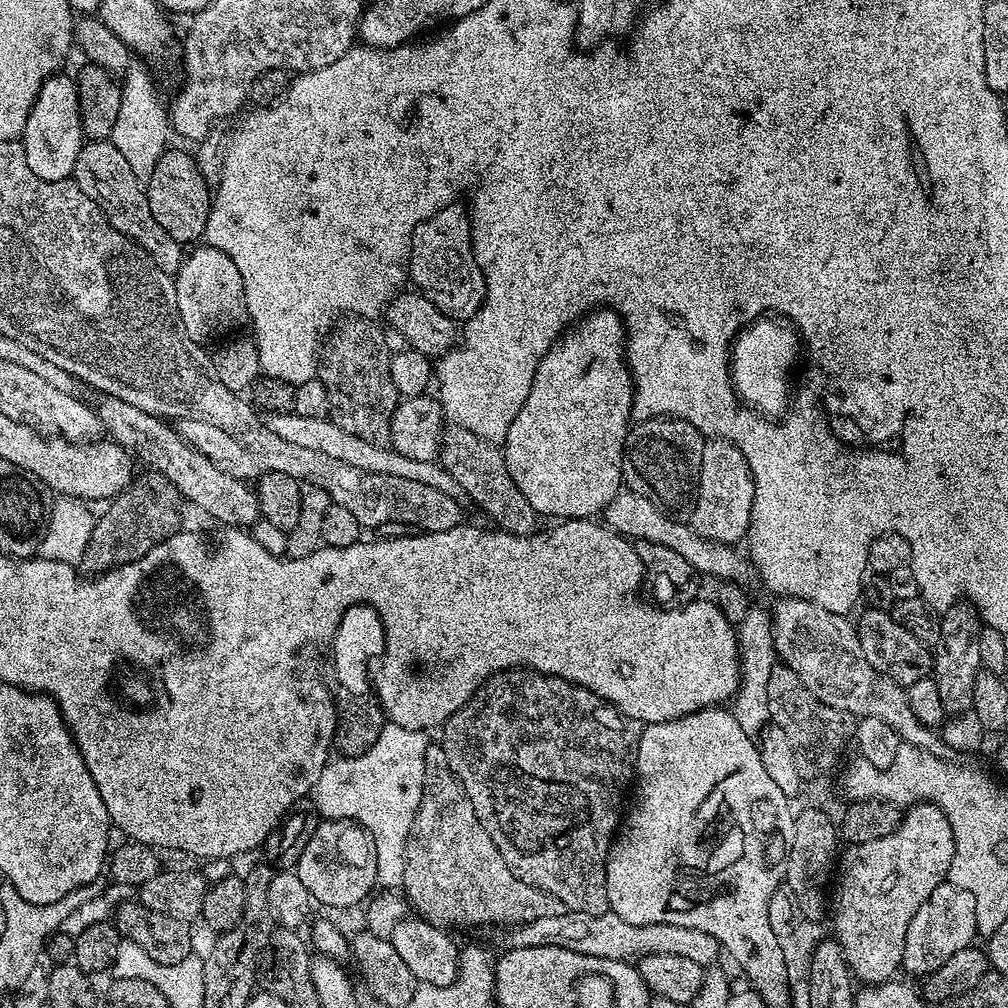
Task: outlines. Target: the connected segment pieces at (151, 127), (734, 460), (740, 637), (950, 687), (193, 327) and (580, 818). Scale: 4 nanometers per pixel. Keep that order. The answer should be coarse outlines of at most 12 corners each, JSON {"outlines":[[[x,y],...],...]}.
{"outlines":[[[129,64],[111,142],[142,182],[173,135],[152,76]],[[709,439],[696,531],[718,544],[748,534],[754,482],[742,450]],[[771,613],[737,627],[740,684],[730,711],[753,738],[771,721],[767,683],[778,662]],[[980,613],[939,621],[934,679],[948,716],[972,711],[982,670]],[[222,250],[189,251],[180,317],[205,342],[245,319],[242,274]],[[496,672],[442,725],[520,880],[609,911],[642,725]]]}

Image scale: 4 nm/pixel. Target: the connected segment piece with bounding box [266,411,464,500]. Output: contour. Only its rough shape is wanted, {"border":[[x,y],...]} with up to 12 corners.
{"border":[[295,411],[268,429],[370,474],[410,478],[455,500],[462,486],[436,460],[414,462],[390,446]]}

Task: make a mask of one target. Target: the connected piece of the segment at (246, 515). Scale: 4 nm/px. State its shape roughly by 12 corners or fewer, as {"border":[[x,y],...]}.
{"border":[[101,395],[103,431],[220,526],[261,519],[255,491],[167,419]]}

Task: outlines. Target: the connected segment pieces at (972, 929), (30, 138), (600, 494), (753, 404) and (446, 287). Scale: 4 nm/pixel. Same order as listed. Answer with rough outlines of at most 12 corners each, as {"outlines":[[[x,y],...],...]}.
{"outlines":[[[938,885],[906,930],[903,971],[928,976],[977,939],[974,894]],[[51,76],[26,118],[26,166],[67,180],[84,149],[76,81]],[[593,310],[540,360],[502,437],[537,517],[622,488],[624,322]],[[761,318],[736,334],[737,397],[768,418],[785,415],[797,333]],[[448,204],[412,231],[406,274],[464,322],[485,280],[469,213]]]}

